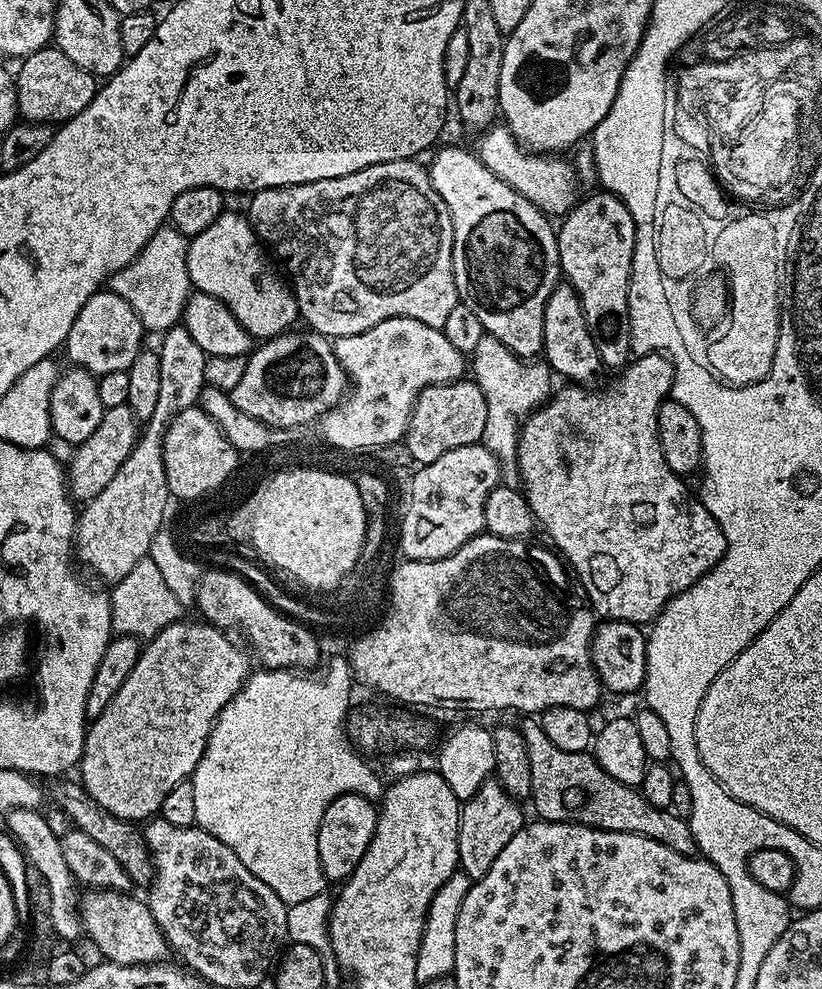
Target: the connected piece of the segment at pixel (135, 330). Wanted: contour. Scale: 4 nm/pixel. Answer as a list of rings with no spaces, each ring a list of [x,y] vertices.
[[[101,290],[93,294],[78,310],[78,318],[70,326],[70,334],[66,341],[68,356],[77,368],[85,368],[93,376],[99,378],[112,371],[127,372],[128,368],[138,358],[142,350],[140,344],[146,337],[142,322],[138,322],[138,314],[123,300],[110,290]]]

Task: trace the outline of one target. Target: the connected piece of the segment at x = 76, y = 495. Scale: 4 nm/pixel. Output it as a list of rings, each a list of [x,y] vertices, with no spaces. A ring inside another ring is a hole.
[[[127,404],[114,406],[113,409],[105,408],[102,422],[98,422],[98,430],[94,430],[86,442],[75,445],[72,460],[66,464],[66,483],[73,501],[87,502],[102,494],[114,474],[118,474],[122,462],[132,456],[137,439],[138,422]]]

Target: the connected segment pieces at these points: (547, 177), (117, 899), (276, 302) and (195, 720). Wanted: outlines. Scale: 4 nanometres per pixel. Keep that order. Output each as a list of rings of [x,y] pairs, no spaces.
[[[489,127],[479,133],[478,155],[482,163],[495,176],[502,178],[502,182],[506,182],[511,188],[518,190],[518,194],[522,194],[522,198],[529,200],[545,216],[549,218],[567,216],[572,207],[578,203],[578,195],[576,196],[578,177],[575,167],[569,161],[567,164],[563,160],[565,158],[563,155],[537,154],[525,148],[512,137],[512,132],[508,127],[496,127]]]
[[[95,889],[87,891],[79,903],[81,931],[103,955],[105,961],[118,965],[161,963],[170,949],[145,901],[129,893]]]
[[[226,210],[214,222],[214,226],[209,226],[207,230],[202,230],[202,234],[189,239],[188,253],[186,254],[186,266],[192,279],[193,289],[221,300],[232,311],[234,318],[238,318],[240,325],[260,342],[271,340],[272,337],[289,331],[295,325],[292,323],[297,323],[298,320],[296,296],[286,283],[285,277],[279,271],[276,273],[268,265],[268,260],[264,257],[264,251],[266,251],[265,245],[256,235],[256,231],[253,230],[252,223],[248,220],[247,215],[240,213],[239,216],[232,210]]]
[[[207,622],[199,623],[171,624],[151,637],[141,647],[134,668],[110,699],[105,712],[87,725],[78,765],[79,783],[98,806],[110,810],[110,814],[118,818],[144,822],[159,813],[162,802],[166,802],[166,794],[191,777],[206,750],[217,714],[238,694],[250,675],[249,653],[243,647],[240,649],[225,629]]]

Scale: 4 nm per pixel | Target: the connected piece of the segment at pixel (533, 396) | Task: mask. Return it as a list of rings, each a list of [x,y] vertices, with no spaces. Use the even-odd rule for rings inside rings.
[[[485,334],[470,354],[470,376],[482,390],[482,398],[486,398],[486,430],[482,442],[501,465],[503,483],[519,485],[520,467],[516,464],[516,455],[520,429],[540,405],[548,403],[554,391],[554,373],[547,363],[515,356],[498,338]]]

